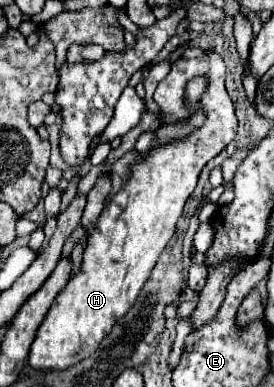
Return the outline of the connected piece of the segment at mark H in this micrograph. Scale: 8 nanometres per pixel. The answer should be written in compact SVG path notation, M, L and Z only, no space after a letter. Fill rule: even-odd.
M207 50L203 58L177 60L171 66L171 72L159 82L153 100L159 106L161 126L187 122L197 110L205 112L205 122L181 140L151 144L147 152L137 154L125 184L109 198L87 238L81 270L61 288L37 330L27 358L33 368L63 370L95 352L117 318L133 306L133 298L141 292L145 278L149 278L149 270L155 266L165 244L173 238L177 220L197 186L201 168L237 134L233 100L225 90L225 62L221 54L213 50ZM197 76L205 76L209 84L197 108L191 110L185 106L185 86Z

